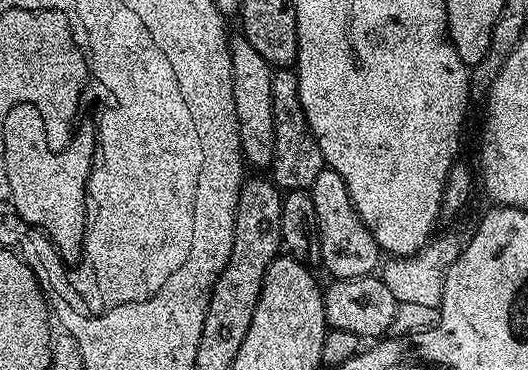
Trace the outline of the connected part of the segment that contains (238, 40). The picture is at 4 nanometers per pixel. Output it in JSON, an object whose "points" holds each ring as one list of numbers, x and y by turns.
{"points":[[236,35,228,42,228,50,230,51,230,63,232,64,232,78,234,79,234,107,236,108,236,114,238,115,238,131,240,132,240,152,244,154,244,160,249,166,252,165,253,170,264,171,272,164,272,156,274,155,274,107,270,103,270,79,274,72,273,66,266,63,266,59,262,59,262,55,258,55,258,51,254,51,254,47,250,47,250,43,243,35]]}

